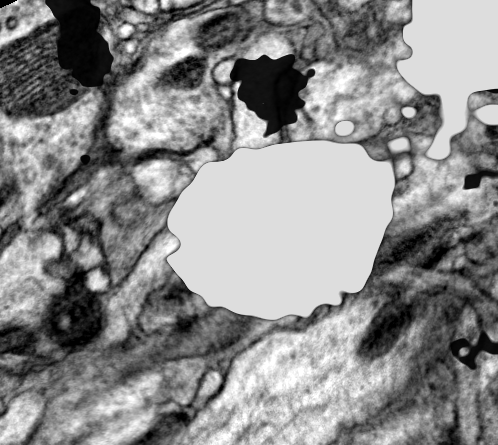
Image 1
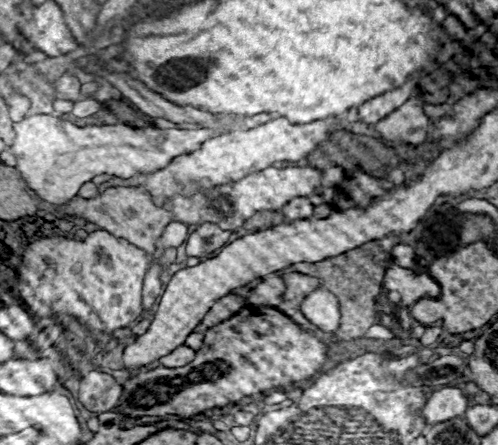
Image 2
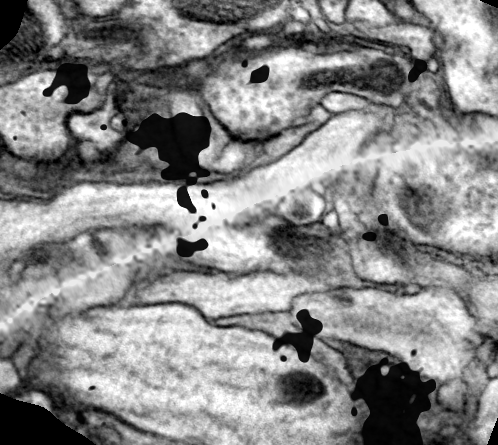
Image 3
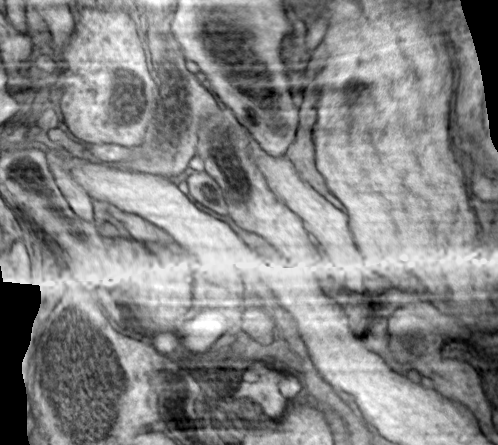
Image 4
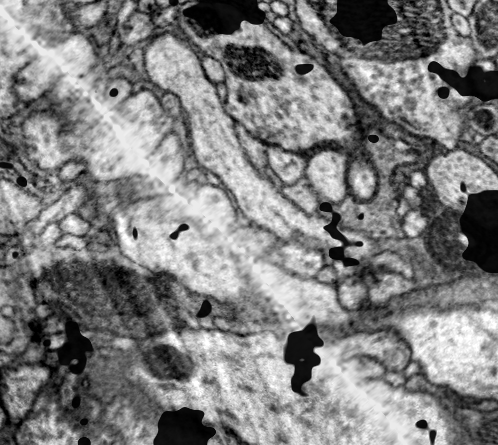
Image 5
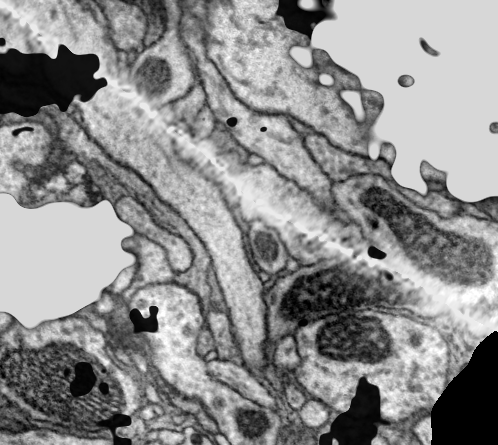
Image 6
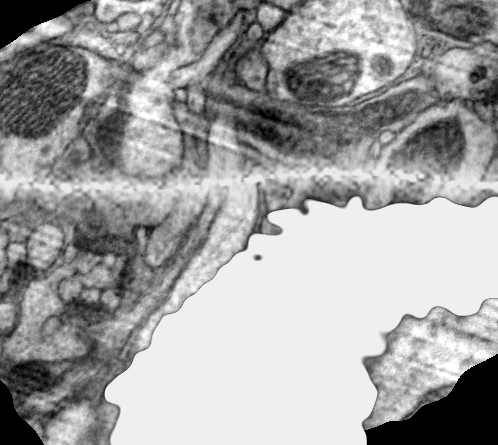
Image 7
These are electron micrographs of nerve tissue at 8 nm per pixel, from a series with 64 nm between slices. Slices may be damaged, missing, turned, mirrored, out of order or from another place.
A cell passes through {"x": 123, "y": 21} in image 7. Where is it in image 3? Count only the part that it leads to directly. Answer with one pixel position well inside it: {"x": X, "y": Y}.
{"x": 334, "y": 8}

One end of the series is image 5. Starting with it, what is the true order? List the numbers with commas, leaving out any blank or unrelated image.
5, 1, 2, 3, 4, 6, 7

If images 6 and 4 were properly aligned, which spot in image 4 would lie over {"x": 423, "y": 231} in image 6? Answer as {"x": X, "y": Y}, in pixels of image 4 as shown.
{"x": 253, "y": 70}

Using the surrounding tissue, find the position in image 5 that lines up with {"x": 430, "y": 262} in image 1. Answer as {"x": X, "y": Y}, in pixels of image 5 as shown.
{"x": 86, "y": 326}

